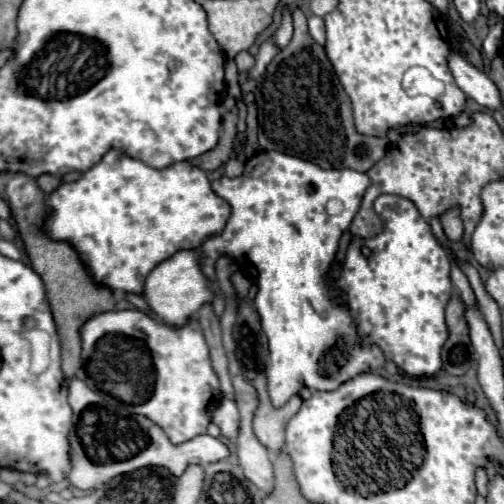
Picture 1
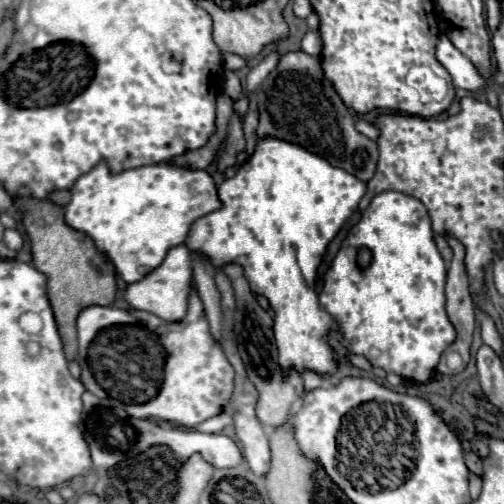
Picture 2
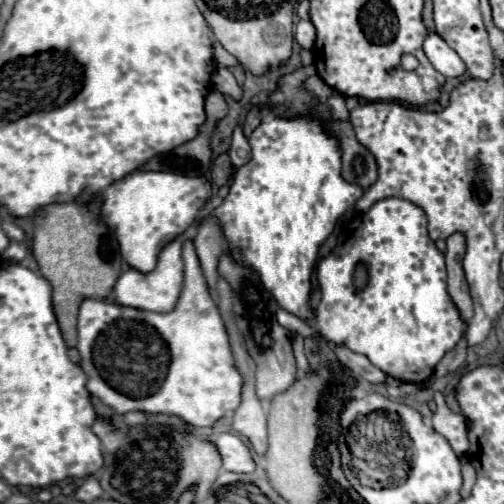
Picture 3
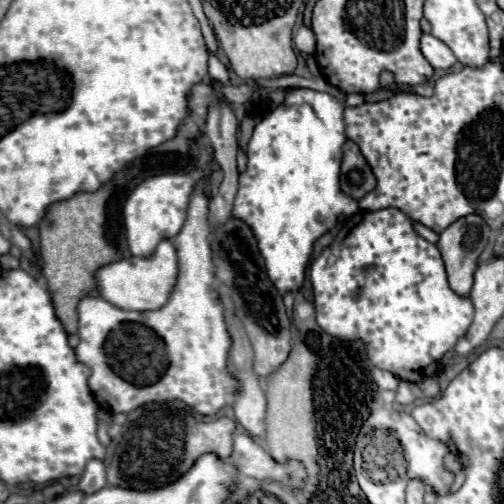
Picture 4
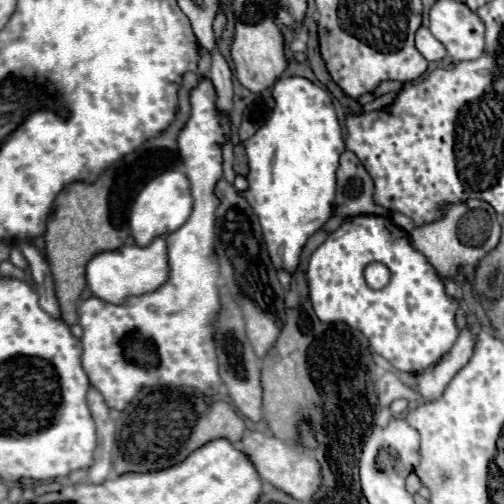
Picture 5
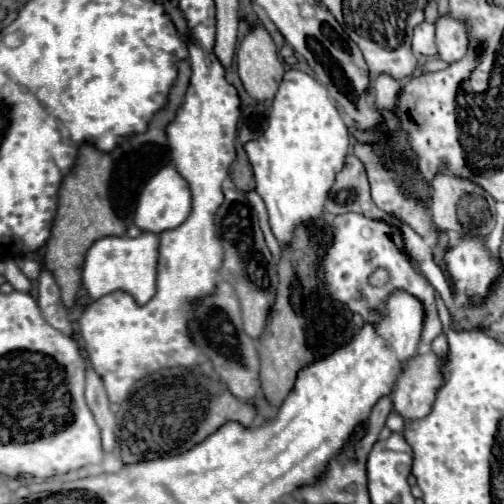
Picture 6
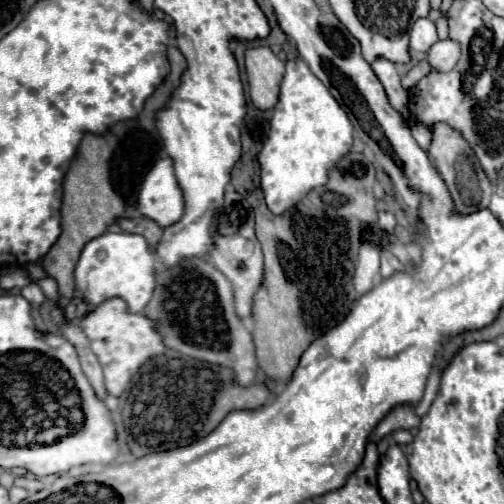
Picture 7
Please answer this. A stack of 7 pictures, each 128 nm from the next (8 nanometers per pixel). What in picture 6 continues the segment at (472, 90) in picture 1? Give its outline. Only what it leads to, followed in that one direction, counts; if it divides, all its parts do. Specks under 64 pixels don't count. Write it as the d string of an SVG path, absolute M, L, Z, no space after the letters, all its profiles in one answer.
M422 22L414 28L414 38L412 38L412 48L414 52L422 54L422 56L436 56L438 48L434 42L434 24Z

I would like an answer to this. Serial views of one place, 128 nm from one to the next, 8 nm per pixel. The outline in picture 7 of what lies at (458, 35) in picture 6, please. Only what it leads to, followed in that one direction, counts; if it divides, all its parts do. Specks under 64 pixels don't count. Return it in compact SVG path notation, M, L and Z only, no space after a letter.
M438 40L430 50L428 50L428 62L440 70L440 72L448 72L456 66L460 58L460 44L456 40Z

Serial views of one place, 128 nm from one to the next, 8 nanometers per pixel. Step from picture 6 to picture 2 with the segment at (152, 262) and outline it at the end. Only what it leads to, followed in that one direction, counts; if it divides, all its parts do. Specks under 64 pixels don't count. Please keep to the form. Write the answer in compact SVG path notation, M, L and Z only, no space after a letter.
M182 244L182 246L174 246L164 258L164 262L154 272L150 272L144 280L130 284L126 288L126 300L136 310L152 312L162 320L180 322L186 316L190 292L192 292L192 258L188 254L188 248Z

